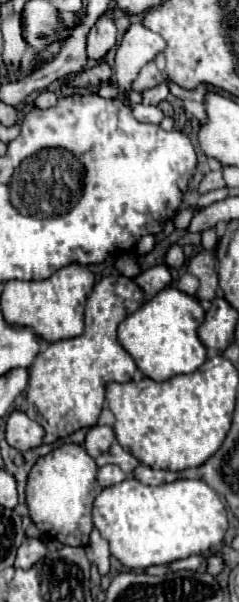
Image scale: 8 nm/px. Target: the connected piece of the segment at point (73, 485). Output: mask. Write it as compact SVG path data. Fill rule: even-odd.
M63 444L39 458L27 476L25 502L33 524L67 546L87 546L93 530L91 508L95 500L97 464L81 444Z

